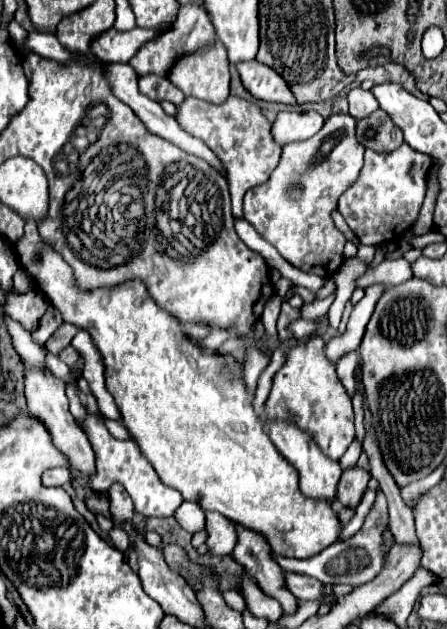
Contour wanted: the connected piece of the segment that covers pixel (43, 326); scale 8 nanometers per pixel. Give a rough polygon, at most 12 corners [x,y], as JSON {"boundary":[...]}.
{"boundary":[[50,306],[33,340],[44,344],[62,323],[61,313]]}

